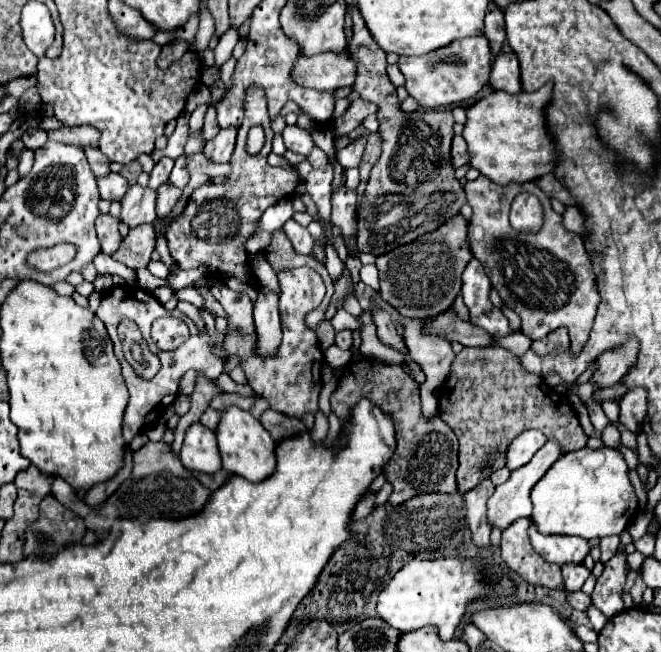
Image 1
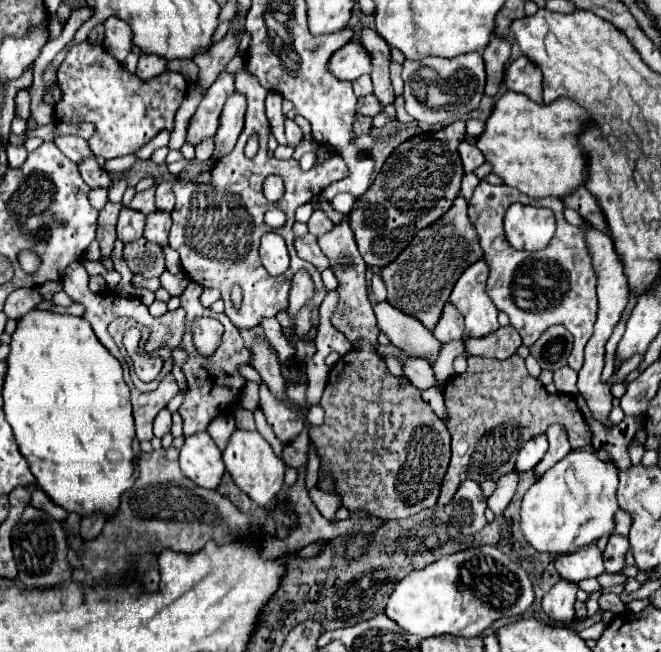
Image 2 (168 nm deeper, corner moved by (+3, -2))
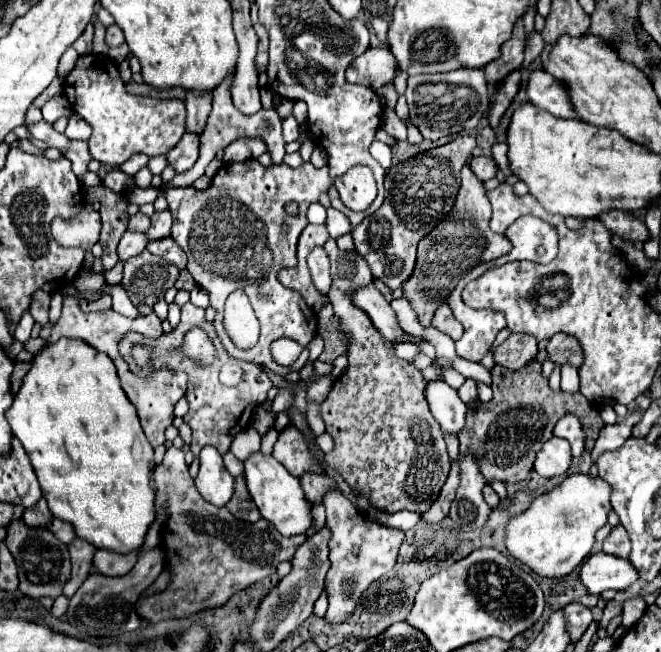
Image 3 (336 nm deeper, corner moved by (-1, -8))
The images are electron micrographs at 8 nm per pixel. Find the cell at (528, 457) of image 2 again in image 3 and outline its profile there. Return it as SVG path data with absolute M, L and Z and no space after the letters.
M552 436L542 446L542 450L538 452L536 462L534 462L534 470L540 476L552 478L552 476L566 474L566 470L570 468L570 464L572 464L572 450L570 450L568 440Z

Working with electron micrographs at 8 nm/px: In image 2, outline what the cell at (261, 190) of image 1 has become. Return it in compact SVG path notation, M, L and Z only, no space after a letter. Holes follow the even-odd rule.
M246 70L236 72L236 92L244 94L246 102L248 102L244 130L242 130L234 150L214 164L210 184L196 184L196 182L182 182L182 180L176 182L176 186L174 186L176 206L172 210L174 224L170 228L168 244L180 254L180 264L182 264L182 270L186 272L186 276L204 288L220 290L222 300L226 300L226 296L230 296L234 286L242 288L242 294L244 294L242 306L234 308L232 300L228 300L226 310L224 310L236 328L252 328L252 326L260 324L260 318L276 316L280 310L286 310L290 280L300 268L306 268L312 274L312 280L316 284L316 298L310 302L308 308L304 308L304 310L300 310L300 314L296 314L296 334L304 342L314 342L310 316L312 316L312 310L322 304L322 300L326 296L326 288L322 284L321 273L312 264L298 258L298 254L292 246L292 242L294 242L294 232L292 232L294 210L298 206L318 198L318 194L330 182L344 178L348 168L338 154L334 154L328 162L324 162L324 166L310 168L308 172L300 170L296 160L280 162L280 160L268 158L266 154L268 154L270 126L268 126L268 118L264 112L264 100L266 100L268 92L260 86L256 76L248 74ZM254 132L260 138L260 150L252 160L248 160L244 156L244 146L246 146L248 136ZM270 174L278 174L286 182L286 192L278 202L268 202L262 194L262 182ZM272 208L278 208L286 214L286 224L282 228L274 230L274 228L266 226L264 214ZM268 230L274 230L276 234L280 234L286 240L286 246L288 246L288 252L292 258L288 272L284 272L280 276L270 276L266 272L266 268L262 266L260 256L258 256L260 236Z

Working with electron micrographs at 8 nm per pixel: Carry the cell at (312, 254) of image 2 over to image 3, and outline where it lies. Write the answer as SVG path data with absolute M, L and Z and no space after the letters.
M314 248L308 254L308 270L312 274L312 282L320 294L328 294L332 286L332 276L330 276L330 260L324 248Z

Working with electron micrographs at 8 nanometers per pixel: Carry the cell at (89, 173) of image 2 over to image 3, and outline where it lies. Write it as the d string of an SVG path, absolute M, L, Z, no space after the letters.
M72 140L68 144L68 150L64 152L64 156L72 162L72 172L76 176L82 176L88 170L88 162L90 162L90 152L88 152L88 144L82 140Z

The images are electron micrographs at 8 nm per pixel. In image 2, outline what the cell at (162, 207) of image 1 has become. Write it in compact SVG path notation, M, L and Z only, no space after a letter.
M154 210L146 218L146 228L144 228L144 238L150 242L156 242L160 246L168 246L168 230L172 226L170 212L166 210Z

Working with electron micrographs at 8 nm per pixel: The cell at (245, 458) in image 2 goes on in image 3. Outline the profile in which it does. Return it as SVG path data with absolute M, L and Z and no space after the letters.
M262 452L254 454L244 462L244 476L252 500L256 502L264 520L268 520L282 536L306 534L312 524L312 506L308 506L300 480L294 478L276 458L264 456Z

